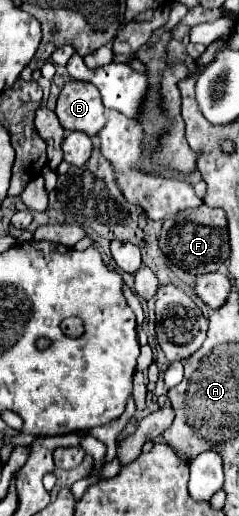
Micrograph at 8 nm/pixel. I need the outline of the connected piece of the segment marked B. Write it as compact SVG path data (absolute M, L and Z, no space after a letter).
M71 80L61 88L55 114L65 130L81 130L95 136L105 126L105 108L101 94L91 82Z

